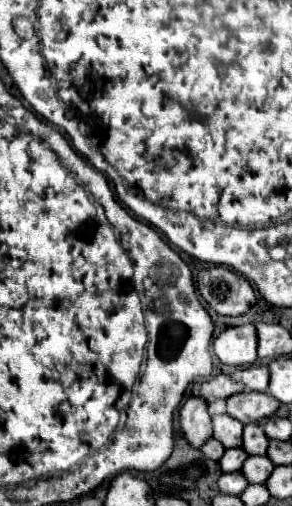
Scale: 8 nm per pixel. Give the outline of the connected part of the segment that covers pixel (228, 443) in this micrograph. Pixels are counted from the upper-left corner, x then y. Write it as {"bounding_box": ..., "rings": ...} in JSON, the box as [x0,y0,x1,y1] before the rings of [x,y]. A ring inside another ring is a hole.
{"bounding_box":[212,414,242,448],"rings":[[[220,414],[212,418],[212,430],[214,430],[214,438],[222,442],[224,448],[236,448],[240,446],[240,434],[242,434],[240,422],[236,422],[232,416],[228,414]]]}

